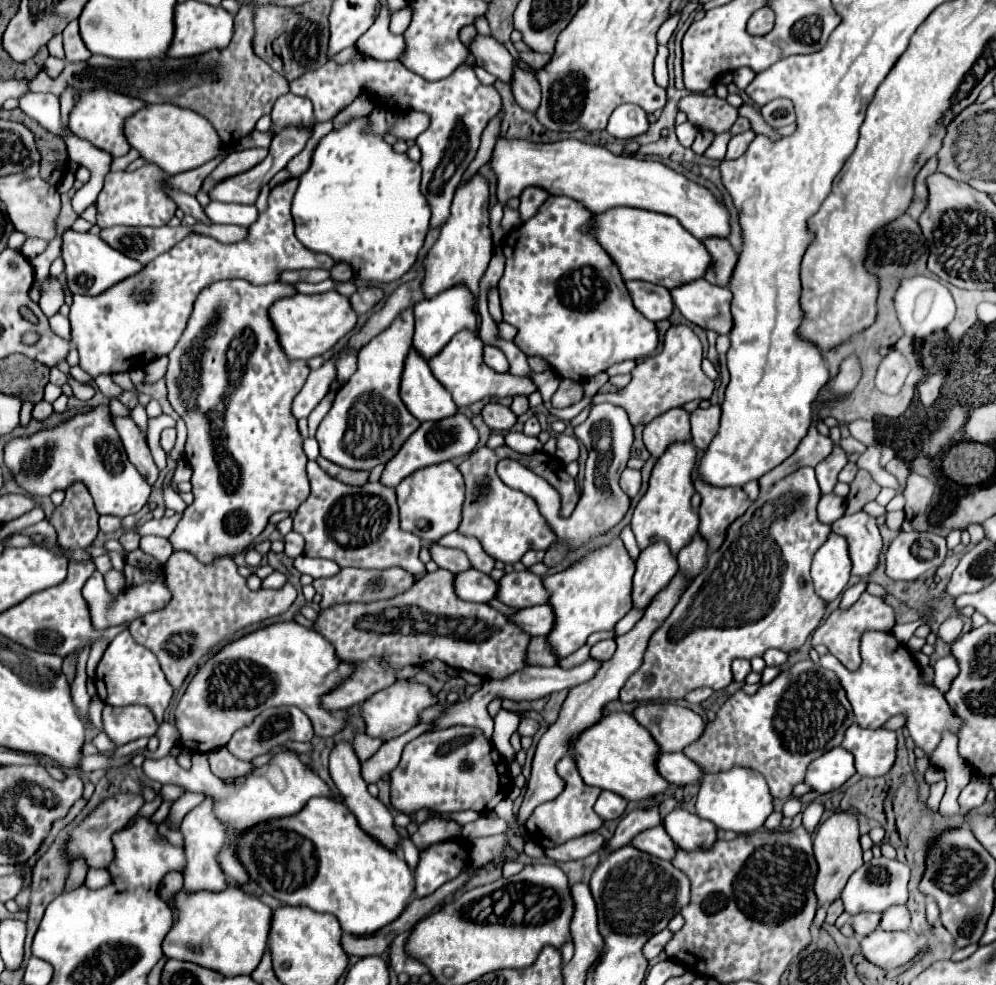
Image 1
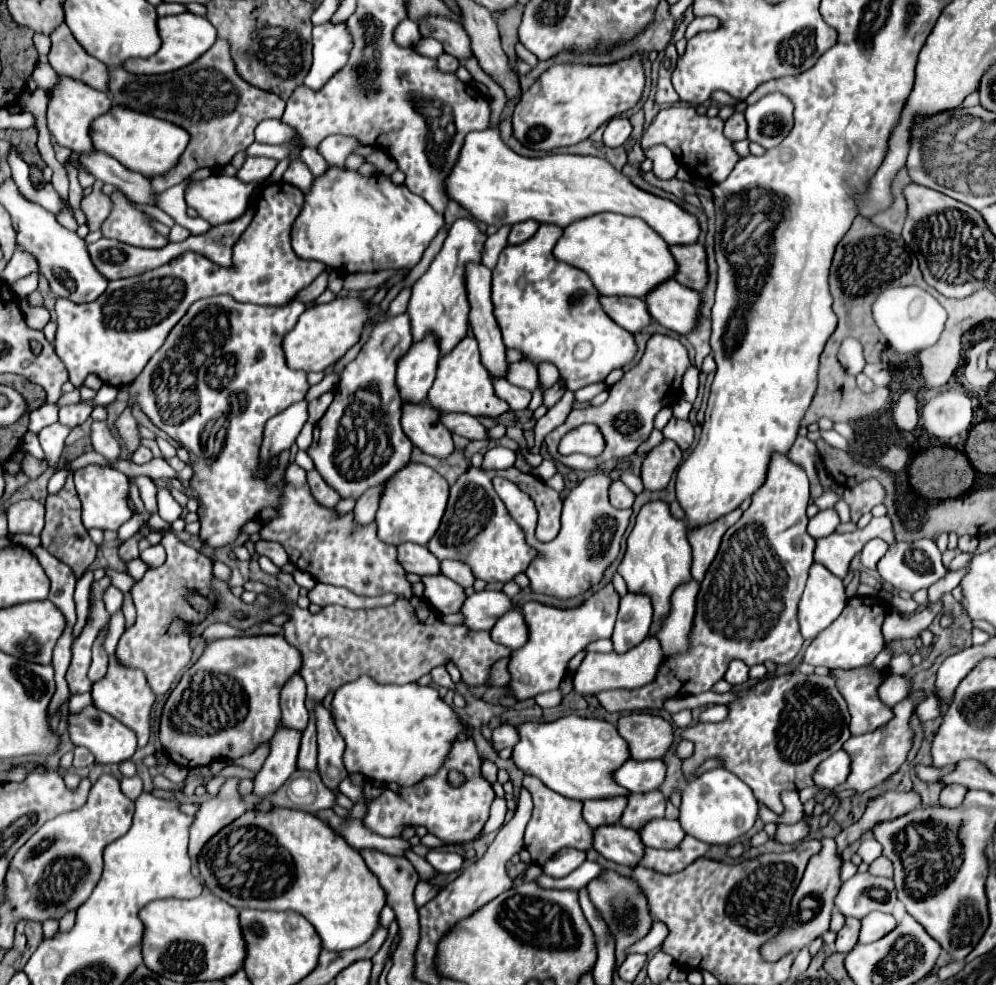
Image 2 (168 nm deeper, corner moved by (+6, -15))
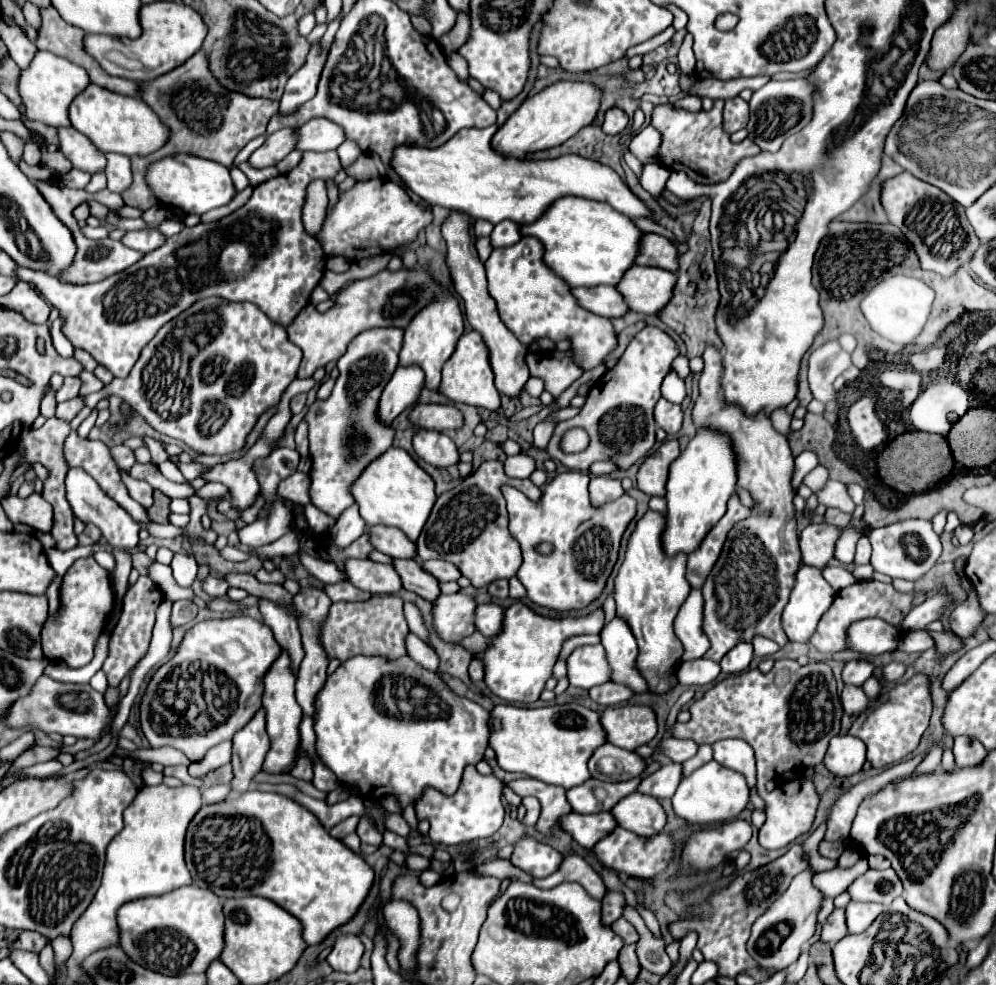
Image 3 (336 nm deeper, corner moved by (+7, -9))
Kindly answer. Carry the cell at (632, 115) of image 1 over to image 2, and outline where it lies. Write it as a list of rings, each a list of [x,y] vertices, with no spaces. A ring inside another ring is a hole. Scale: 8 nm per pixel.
[[[615,117],[607,123],[603,133],[603,143],[607,147],[621,147],[631,135],[631,123],[625,117]]]

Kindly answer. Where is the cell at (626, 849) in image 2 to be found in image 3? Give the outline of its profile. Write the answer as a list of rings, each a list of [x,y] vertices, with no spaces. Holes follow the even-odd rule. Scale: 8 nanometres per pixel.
[[[602,811],[594,815],[580,815],[580,813],[568,813],[566,819],[562,819],[562,829],[568,831],[578,845],[584,849],[592,849],[602,837],[612,833],[618,827],[612,813]]]

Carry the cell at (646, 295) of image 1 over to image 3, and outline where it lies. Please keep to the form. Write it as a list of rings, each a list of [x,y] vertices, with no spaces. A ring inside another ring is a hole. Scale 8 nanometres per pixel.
[[[608,285],[574,287],[574,295],[578,297],[578,301],[584,309],[590,309],[592,313],[598,313],[608,319],[624,317],[630,311],[626,299],[622,297],[622,293],[616,287],[608,287]]]

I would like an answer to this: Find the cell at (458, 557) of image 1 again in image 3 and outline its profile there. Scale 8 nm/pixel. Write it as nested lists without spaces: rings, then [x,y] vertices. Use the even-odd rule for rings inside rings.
[[[370,527],[370,541],[374,541],[374,547],[390,557],[396,559],[416,559],[418,557],[418,549],[416,543],[410,541],[400,529],[394,527]]]

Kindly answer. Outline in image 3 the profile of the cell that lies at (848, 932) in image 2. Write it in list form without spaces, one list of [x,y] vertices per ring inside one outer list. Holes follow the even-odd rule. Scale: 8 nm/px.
[[[834,909],[834,913],[828,917],[828,921],[822,925],[822,941],[836,943],[842,937],[848,935],[846,927],[846,913],[844,909]]]

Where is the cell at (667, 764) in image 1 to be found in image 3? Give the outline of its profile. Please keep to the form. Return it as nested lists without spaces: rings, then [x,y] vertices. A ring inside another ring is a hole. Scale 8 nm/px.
[[[602,745],[588,761],[588,769],[598,781],[630,781],[646,771],[646,759],[634,751],[618,749],[616,745]]]

